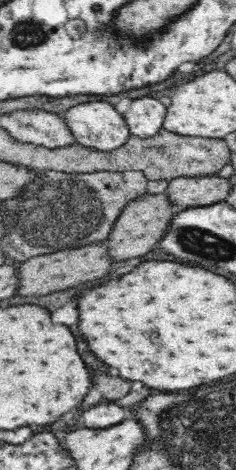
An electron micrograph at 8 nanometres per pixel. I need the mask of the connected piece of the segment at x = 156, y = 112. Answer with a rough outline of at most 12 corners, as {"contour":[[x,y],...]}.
{"contour":[[134,99],[123,112],[131,135],[153,140],[166,107],[158,99]]}

